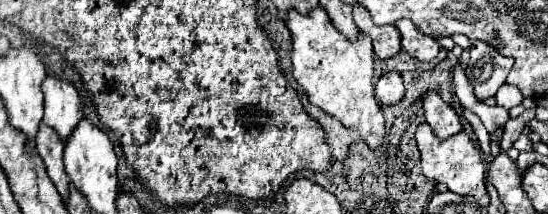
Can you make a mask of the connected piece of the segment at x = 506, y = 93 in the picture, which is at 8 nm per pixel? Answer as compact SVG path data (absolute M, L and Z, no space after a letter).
M505 83L505 85L497 91L495 99L497 99L497 105L499 105L499 107L503 107L503 109L511 109L511 107L515 107L515 105L521 105L523 95L521 95L519 87Z

